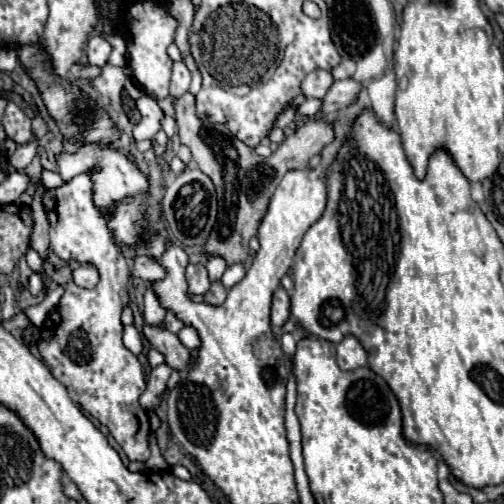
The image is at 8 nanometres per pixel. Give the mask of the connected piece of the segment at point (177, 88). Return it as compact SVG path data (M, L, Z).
M174 63L174 69L172 69L172 85L170 85L170 95L176 99L176 97L182 97L190 87L190 71L186 69L184 63Z

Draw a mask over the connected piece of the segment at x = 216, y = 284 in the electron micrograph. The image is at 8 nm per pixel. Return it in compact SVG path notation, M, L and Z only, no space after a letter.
M212 281L212 287L210 287L210 291L204 295L204 301L206 303L212 303L212 305L222 305L224 303L224 299L226 299L226 289L224 289L224 285L222 285L222 281Z

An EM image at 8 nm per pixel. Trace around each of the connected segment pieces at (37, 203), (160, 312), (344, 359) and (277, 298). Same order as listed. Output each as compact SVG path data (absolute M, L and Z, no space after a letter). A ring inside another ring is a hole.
M38 185L38 187L36 187L34 201L32 201L32 205L30 205L30 209L32 209L32 219L34 219L30 247L36 249L36 251L40 253L40 257L46 261L46 259L48 259L48 251L50 251L50 241L48 241L48 217L46 217L46 213L44 213L42 199L40 199L42 193L44 193L44 187Z
M148 289L144 295L144 319L146 319L146 323L160 325L164 321L164 315L166 315L166 311L160 307L156 295Z
M352 335L344 337L336 345L336 351L338 351L338 355L336 355L338 357L338 365L344 371L352 371L352 369L358 369L358 367L366 365L366 351L360 345L360 341L356 337L352 337Z
M278 287L272 295L272 325L282 327L290 317L290 295L284 287Z

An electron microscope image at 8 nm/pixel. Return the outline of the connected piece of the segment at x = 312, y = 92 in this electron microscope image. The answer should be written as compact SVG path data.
M316 69L312 73L306 75L306 79L302 81L302 93L306 97L318 97L322 99L324 93L328 93L328 89L332 87L334 83L334 77L330 71L324 71L324 69Z

